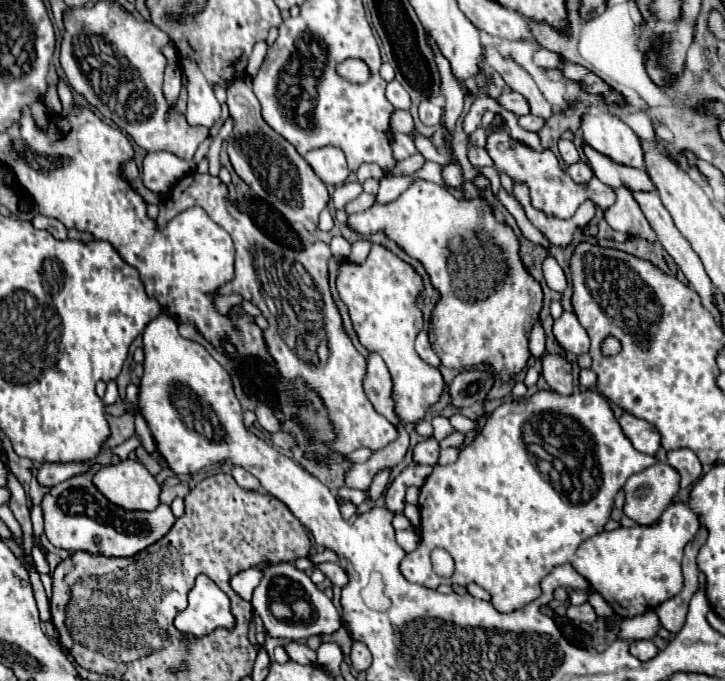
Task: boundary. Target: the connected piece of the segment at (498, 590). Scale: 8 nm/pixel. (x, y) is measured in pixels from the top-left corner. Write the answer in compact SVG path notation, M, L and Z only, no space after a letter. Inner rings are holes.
M538 391L530 397L524 397L524 399L518 399L518 401L510 401L510 403L504 403L500 405L486 421L484 429L480 431L480 435L462 449L460 457L450 463L450 465L434 465L432 473L426 477L424 485L420 487L420 499L418 499L418 509L420 509L420 545L416 547L416 551L408 553L402 563L400 563L400 573L410 581L410 583L418 583L418 585L424 585L424 587L430 587L430 589L436 589L440 583L446 583L446 585L460 585L460 587L466 587L468 583L476 583L480 585L482 589L486 589L490 595L492 595L492 605L496 607L496 611L500 613L512 613L516 609L522 609L524 605L532 603L534 599L540 597L540 581L556 567L556 565L564 565L564 563L570 563L576 549L590 537L598 535L604 531L604 525L608 523L610 519L610 513L612 513L612 507L614 507L614 495L618 493L618 489L624 487L626 479L634 473L640 473L644 471L648 465L654 465L656 459L652 455L644 455L640 451L636 451L632 447L632 443L628 441L628 437L622 433L608 401L596 393L596 391L584 391L584 393L574 393L574 395L558 395L554 391ZM436 547L442 547L446 549L454 563L456 563L456 569L454 569L454 575L450 579L444 579L444 577L438 577L432 569L432 563L430 563L430 553L432 549Z

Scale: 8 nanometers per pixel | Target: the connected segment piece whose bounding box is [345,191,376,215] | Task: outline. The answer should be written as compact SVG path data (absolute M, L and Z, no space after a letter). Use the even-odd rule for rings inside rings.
M362 191L354 201L346 203L345 211L348 215L354 215L355 213L364 211L364 209L368 209L368 207L372 207L374 203L376 203L376 195Z

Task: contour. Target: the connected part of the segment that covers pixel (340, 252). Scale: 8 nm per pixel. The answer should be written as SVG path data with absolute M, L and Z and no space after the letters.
M334 237L330 243L332 256L337 260L345 260L351 252L351 245L343 237Z

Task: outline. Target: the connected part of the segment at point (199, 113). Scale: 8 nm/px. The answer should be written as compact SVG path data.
M182 59L180 67L182 67L182 83L188 89L186 121L188 125L200 125L210 129L220 119L220 103L194 61Z

